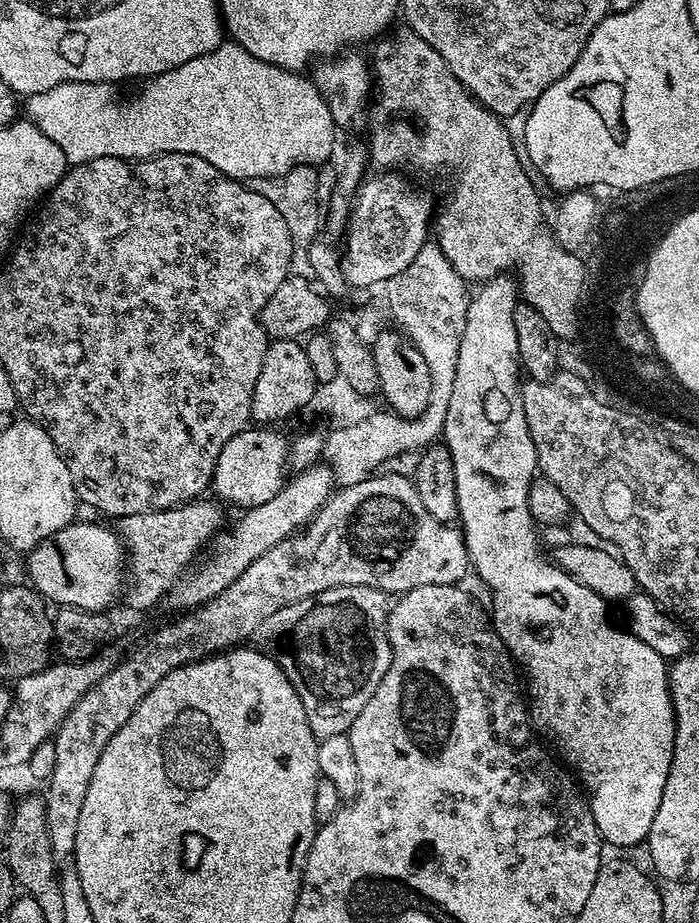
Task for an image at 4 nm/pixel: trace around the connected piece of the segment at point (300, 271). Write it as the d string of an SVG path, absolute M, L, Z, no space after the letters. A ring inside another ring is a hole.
M313 165L294 167L287 174L282 176L267 176L256 178L248 182L249 187L255 193L262 194L268 198L290 229L292 242L292 258L289 271L295 276L311 275L312 268L309 262L309 247L319 237L318 230L322 228L324 212L322 209L322 196L320 200L319 172ZM321 204L321 210L320 210Z

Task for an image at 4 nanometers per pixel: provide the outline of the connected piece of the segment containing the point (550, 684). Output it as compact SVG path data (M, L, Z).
M501 274L494 279L485 281L475 289L474 295L468 301L466 314L466 330L462 334L462 346L458 350L458 374L454 374L454 394L450 394L450 410L446 410L443 443L450 450L454 462L454 482L456 483L456 501L458 502L458 524L464 534L464 545L468 551L468 562L471 571L480 575L480 580L492 591L492 608L490 616L494 621L496 632L502 642L512 653L515 663L521 669L528 671L528 680L532 683L530 692L530 719L541 733L545 732L556 743L555 751L574 769L575 775L588 783L587 795L590 797L590 807L594 814L594 822L600 831L601 841L605 845L613 844L616 848L632 848L635 844L643 845L648 838L650 822L654 822L654 814L658 810L658 802L662 802L662 790L666 786L666 778L670 774L670 762L674 754L674 738L676 737L676 715L672 705L672 695L668 689L669 665L657 652L650 650L646 642L642 642L631 631L623 627L615 628L608 617L609 601L602 599L590 586L582 586L573 576L564 572L551 559L540 553L540 540L536 537L538 525L532 519L528 505L528 491L533 476L537 475L538 465L534 442L530 438L528 419L524 403L520 398L522 387L520 372L522 357L518 346L518 334L514 330L514 310L518 306L518 284L515 279L507 280L507 275Z

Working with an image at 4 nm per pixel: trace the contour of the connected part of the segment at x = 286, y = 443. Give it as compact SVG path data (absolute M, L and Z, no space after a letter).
M249 426L234 434L234 438L222 446L210 485L211 491L216 491L214 496L217 501L247 510L262 506L262 502L270 502L270 498L280 492L286 483L284 468L289 467L290 440L289 437L279 436L276 430L272 426Z

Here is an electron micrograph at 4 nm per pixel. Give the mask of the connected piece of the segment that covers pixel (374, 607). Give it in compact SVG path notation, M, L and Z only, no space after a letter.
M338 586L282 606L262 622L262 636L280 644L280 669L294 686L317 738L347 733L390 670L390 613L389 593L370 586Z

